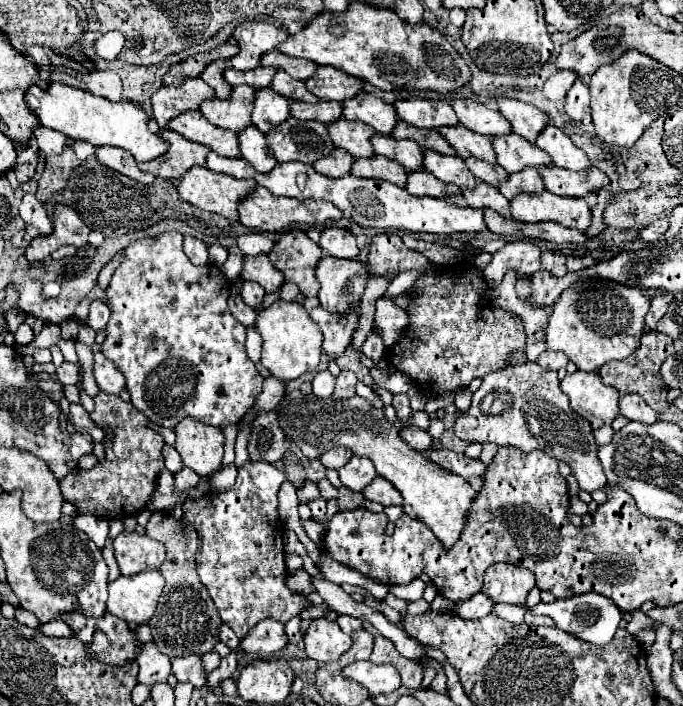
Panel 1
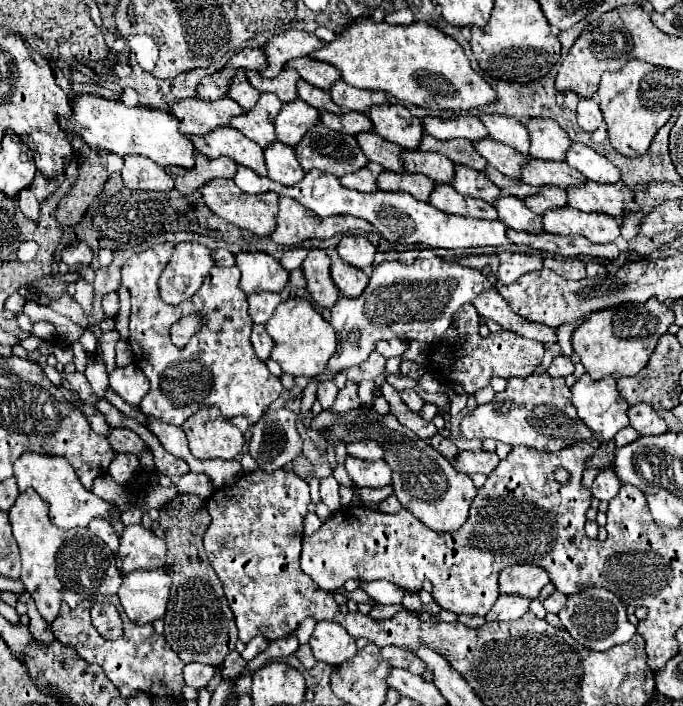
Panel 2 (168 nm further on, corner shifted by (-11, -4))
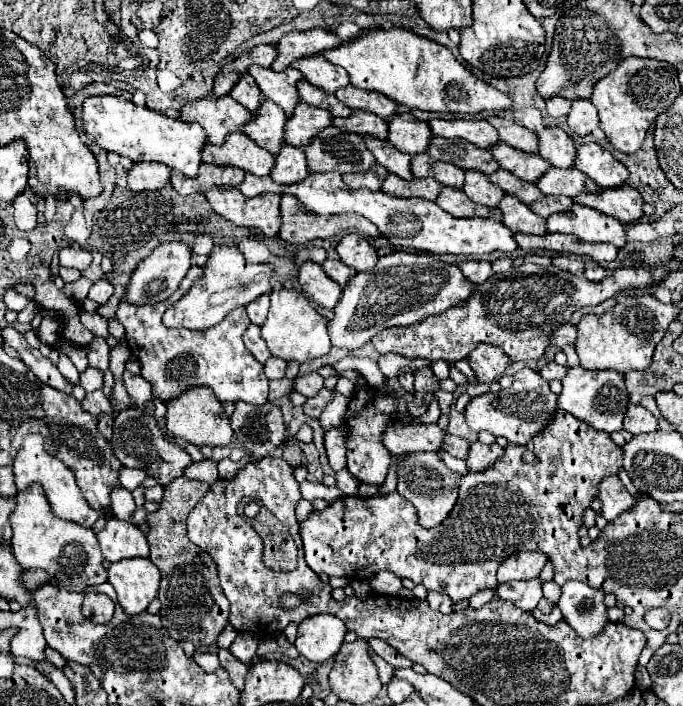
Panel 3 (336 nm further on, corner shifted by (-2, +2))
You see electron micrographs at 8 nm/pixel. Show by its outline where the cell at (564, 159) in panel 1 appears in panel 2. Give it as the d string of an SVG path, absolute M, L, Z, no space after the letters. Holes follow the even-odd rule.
M573 143L567 151L567 163L581 171L589 181L597 183L617 183L621 181L621 171L603 155L593 151L583 143Z

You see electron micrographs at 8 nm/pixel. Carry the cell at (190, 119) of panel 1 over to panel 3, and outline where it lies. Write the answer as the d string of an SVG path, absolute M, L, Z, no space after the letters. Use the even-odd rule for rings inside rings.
M242 131L228 133L222 145L206 143L202 149L202 161L212 165L234 165L252 175L268 175L274 165L274 155L250 141Z

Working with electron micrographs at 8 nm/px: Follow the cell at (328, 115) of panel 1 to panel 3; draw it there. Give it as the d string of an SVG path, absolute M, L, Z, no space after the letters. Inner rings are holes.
M352 111L350 117L332 117L332 125L342 131L358 135L368 133L378 139L386 139L386 121L368 111Z

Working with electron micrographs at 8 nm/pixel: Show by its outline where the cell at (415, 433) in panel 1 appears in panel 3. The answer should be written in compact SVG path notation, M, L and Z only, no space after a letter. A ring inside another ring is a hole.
M444 435L444 443L440 447L442 451L450 453L452 457L460 457L460 459L466 459L466 453L468 453L468 443L460 437L454 437L454 435Z

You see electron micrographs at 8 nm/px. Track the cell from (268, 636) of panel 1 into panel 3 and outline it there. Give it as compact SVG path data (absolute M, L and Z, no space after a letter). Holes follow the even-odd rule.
M240 633L234 643L230 645L230 653L240 659L242 663L250 663L250 659L254 657L256 653L256 647L258 647L258 639L254 635L248 635L248 633Z

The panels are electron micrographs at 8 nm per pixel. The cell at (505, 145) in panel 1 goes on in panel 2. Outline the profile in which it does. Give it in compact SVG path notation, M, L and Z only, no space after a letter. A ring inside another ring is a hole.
M529 159L523 165L523 183L529 183L533 187L545 187L545 185L555 185L559 189L575 187L585 183L583 175L575 171L567 163L557 163L557 161L541 161L541 159Z

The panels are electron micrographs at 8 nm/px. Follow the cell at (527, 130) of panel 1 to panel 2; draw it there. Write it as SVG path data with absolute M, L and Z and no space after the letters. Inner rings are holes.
M531 119L527 123L527 131L531 135L529 155L533 159L543 161L565 161L567 147L571 147L571 139L555 121L551 119Z

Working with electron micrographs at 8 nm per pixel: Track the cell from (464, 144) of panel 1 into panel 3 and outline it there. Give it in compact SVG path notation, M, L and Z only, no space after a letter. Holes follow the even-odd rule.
M502 141L492 145L490 153L502 169L506 169L506 171L514 173L516 177L520 177L522 181L530 181L530 183L534 183L538 177L542 177L542 173L546 173L546 169L550 167L550 163L544 161L540 155L518 151Z

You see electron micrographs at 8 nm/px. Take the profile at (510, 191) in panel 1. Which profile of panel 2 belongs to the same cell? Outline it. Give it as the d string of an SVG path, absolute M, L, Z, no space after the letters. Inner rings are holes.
M541 187L539 189L539 195L533 195L533 197L527 197L525 199L525 205L533 213L543 215L549 209L565 207L567 205L567 193L563 189L559 189L559 187Z

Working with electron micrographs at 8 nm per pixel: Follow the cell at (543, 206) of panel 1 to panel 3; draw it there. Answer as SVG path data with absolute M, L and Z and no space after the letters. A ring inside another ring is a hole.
M574 205L566 213L554 213L546 219L550 233L570 233L578 239L592 243L612 243L616 247L624 247L624 225L608 217L596 209Z

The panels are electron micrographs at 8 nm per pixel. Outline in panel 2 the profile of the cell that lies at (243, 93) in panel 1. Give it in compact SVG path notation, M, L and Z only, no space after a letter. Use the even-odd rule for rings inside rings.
M261 93L261 99L257 105L247 111L245 115L239 115L231 119L231 127L239 129L247 139L255 141L259 147L269 147L277 141L275 137L275 115L281 111L281 101L273 93Z

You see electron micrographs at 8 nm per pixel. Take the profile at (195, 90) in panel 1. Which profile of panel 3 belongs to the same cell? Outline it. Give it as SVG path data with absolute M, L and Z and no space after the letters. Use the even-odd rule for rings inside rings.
M230 95L204 97L186 103L180 109L182 121L196 121L206 131L208 141L222 145L226 133L240 131L252 119L252 113L238 105Z

